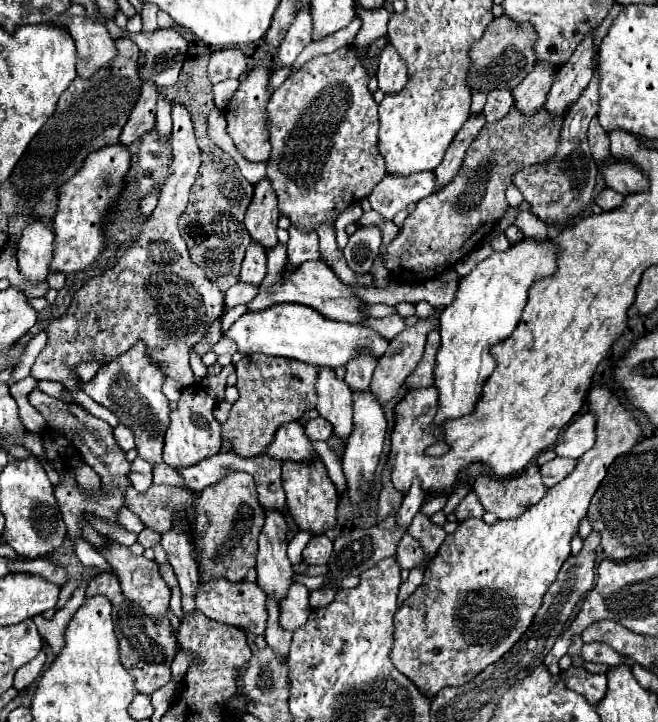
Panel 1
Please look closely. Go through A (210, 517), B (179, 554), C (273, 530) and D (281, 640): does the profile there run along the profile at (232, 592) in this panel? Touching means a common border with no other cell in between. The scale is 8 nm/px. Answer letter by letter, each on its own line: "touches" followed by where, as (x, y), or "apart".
A: touches (223, 579)
B: touches (195, 597)
C: touches (260, 590)
D: touches (267, 616)

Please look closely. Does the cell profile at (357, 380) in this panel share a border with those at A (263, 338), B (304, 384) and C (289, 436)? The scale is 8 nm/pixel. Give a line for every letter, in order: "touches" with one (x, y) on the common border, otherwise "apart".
A: touches (360, 355)
B: apart
C: apart

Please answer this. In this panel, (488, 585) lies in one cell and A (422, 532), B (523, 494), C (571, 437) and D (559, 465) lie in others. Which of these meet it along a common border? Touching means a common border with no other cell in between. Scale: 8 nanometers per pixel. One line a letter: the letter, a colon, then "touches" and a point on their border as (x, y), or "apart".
A: touches (439, 547)
B: touches (526, 509)
C: touches (595, 434)
D: touches (566, 475)

